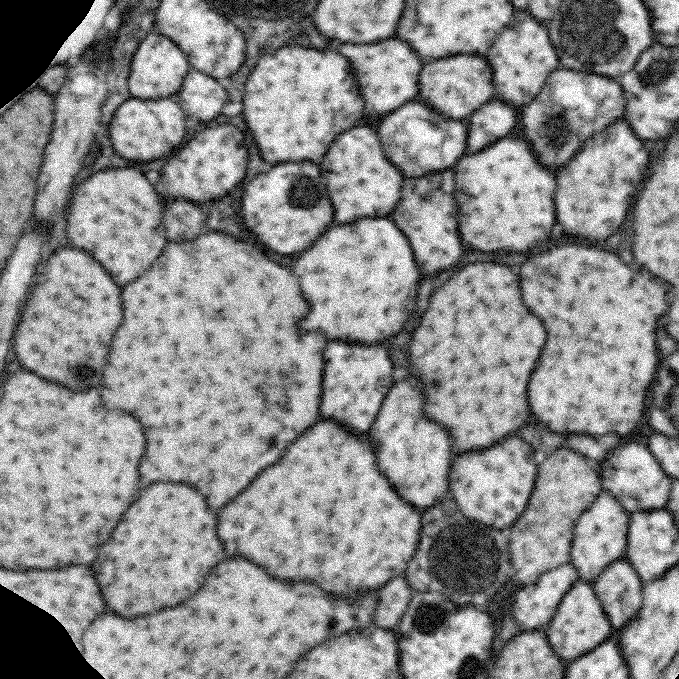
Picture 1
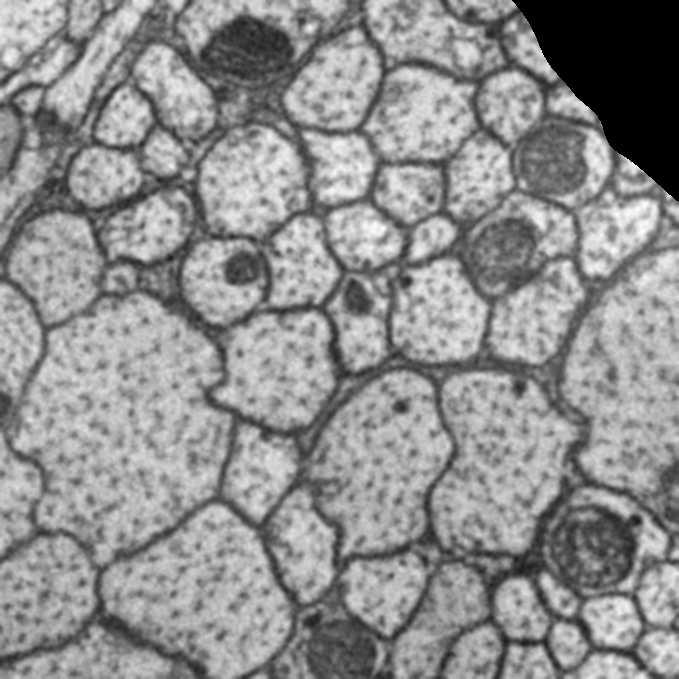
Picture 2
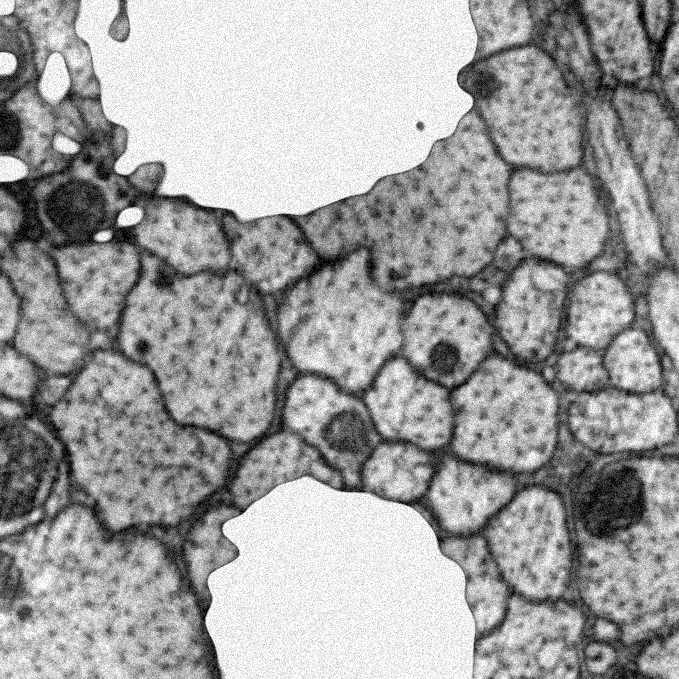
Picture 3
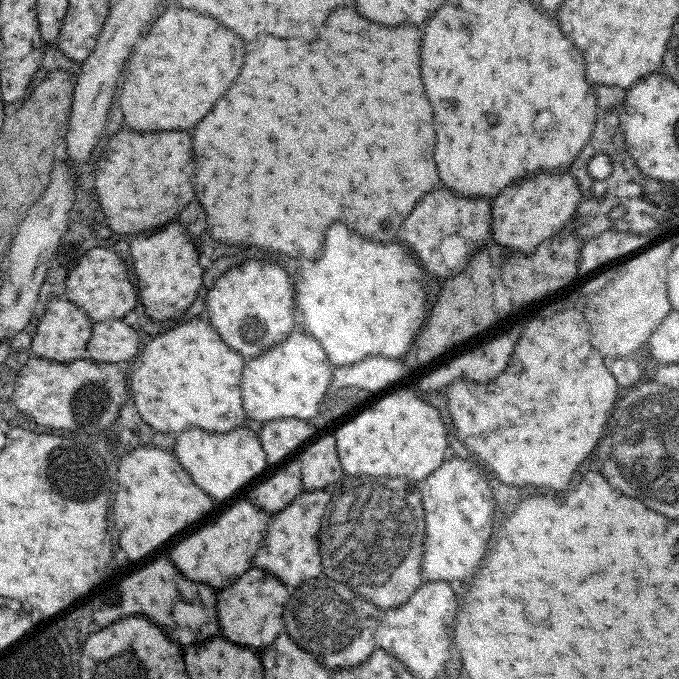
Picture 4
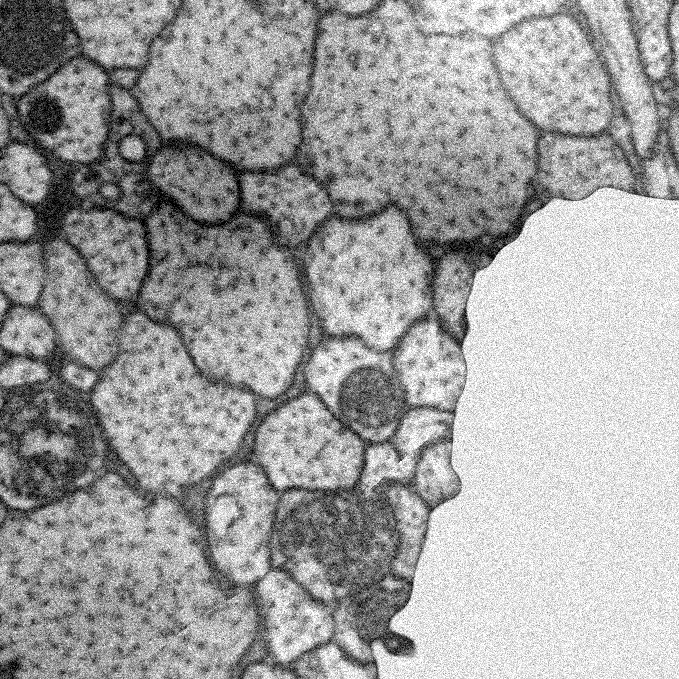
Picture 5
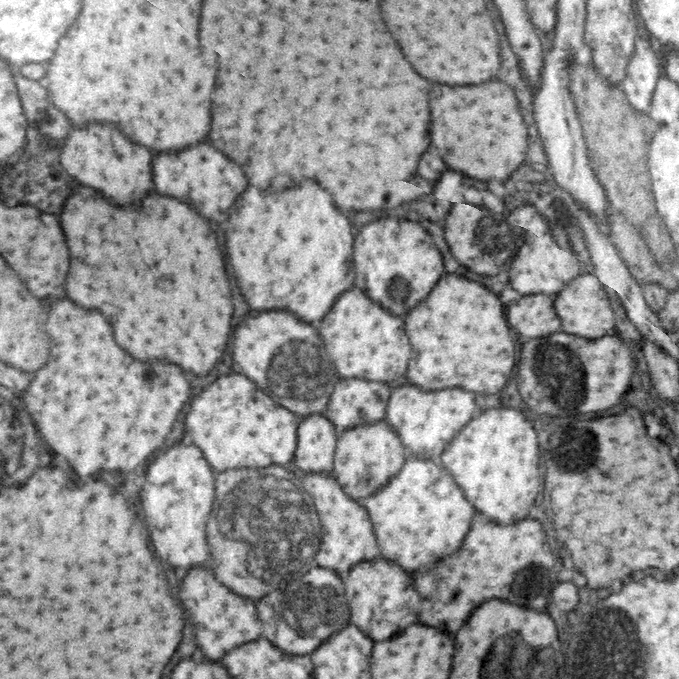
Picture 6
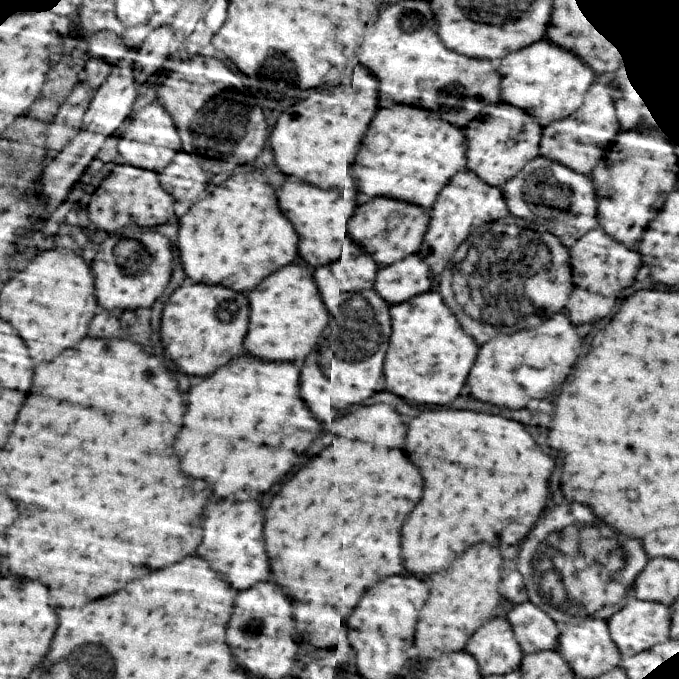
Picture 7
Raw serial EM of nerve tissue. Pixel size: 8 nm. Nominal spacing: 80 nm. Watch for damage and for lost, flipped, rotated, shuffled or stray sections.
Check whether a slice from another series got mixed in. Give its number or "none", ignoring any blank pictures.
none

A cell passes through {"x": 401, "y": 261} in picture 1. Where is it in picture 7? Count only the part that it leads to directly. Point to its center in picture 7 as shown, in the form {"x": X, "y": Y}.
{"x": 246, "y": 425}

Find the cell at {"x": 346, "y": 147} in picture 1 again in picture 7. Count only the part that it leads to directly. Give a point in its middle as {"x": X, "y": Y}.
{"x": 287, "y": 314}

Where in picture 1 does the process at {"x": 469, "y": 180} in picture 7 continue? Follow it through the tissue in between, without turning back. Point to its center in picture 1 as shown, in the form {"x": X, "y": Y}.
{"x": 522, "y": 58}

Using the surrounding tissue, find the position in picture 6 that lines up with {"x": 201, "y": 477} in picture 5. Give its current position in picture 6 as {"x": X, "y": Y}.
{"x": 137, "y": 469}

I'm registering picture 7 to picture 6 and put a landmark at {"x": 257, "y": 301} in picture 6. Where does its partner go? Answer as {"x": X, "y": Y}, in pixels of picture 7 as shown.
{"x": 315, "y": 422}

